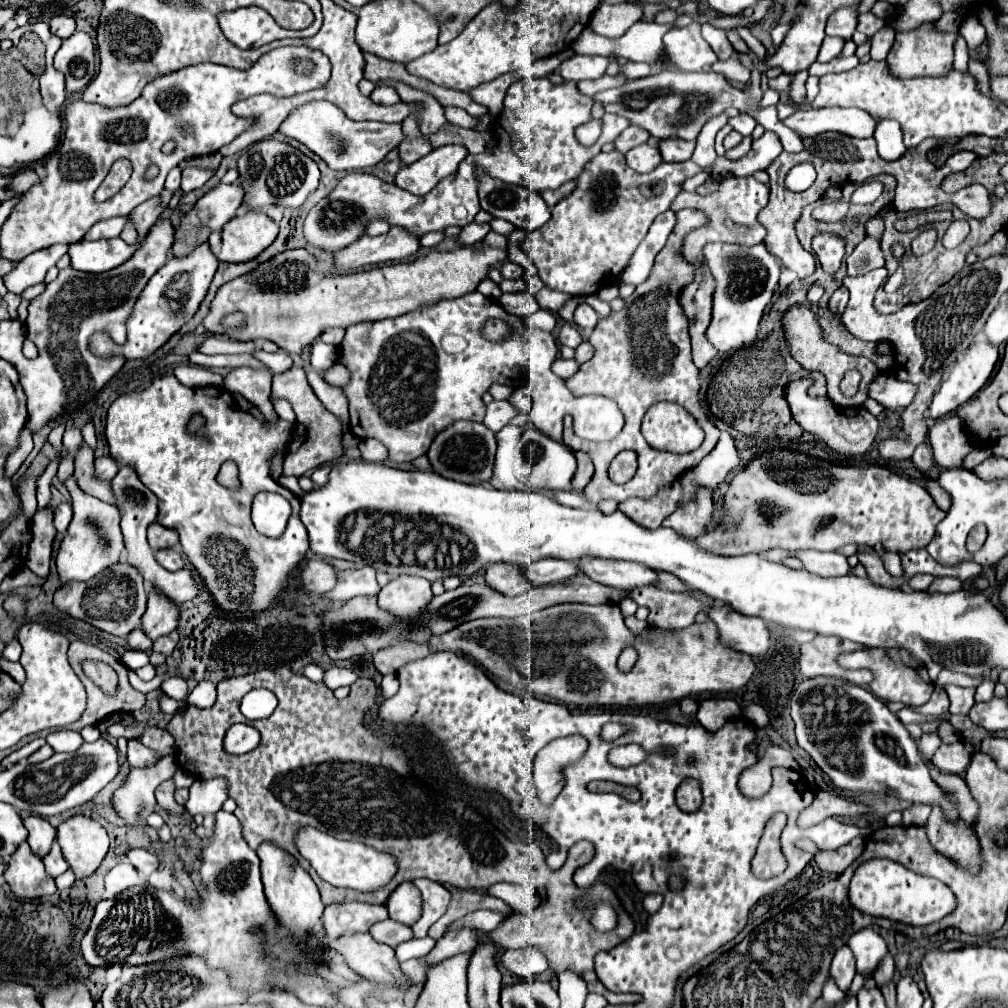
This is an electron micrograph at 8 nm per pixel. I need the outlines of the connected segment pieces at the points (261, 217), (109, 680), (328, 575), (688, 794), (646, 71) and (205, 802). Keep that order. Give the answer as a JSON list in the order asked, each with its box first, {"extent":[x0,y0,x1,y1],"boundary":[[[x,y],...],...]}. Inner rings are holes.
[{"extent":[217,210,279,262],"boundary":[[[243,210],[223,230],[223,244],[217,254],[221,262],[245,262],[263,252],[279,232],[279,224],[261,210]]]},{"extent":[83,662,117,694],"boundary":[[[85,662],[83,664],[83,670],[85,674],[97,684],[101,686],[107,694],[113,694],[115,692],[115,686],[117,686],[117,674],[103,662]]]},{"extent":[303,558,339,594],"boundary":[[[321,558],[307,560],[307,564],[303,568],[303,586],[305,586],[305,592],[325,594],[325,592],[333,590],[337,580],[339,580],[337,574],[339,574],[339,570],[333,564],[321,560]]]},{"extent":[677,778,701,812],"boundary":[[[687,778],[679,784],[677,788],[677,806],[685,812],[693,812],[693,810],[699,810],[701,806],[701,788],[699,788],[699,782],[693,780],[693,778]]]},{"extent":[621,62,651,80],"boundary":[[[627,62],[625,66],[621,66],[621,74],[627,76],[629,80],[633,78],[643,78],[651,74],[651,66],[649,64],[637,64],[637,62]]]},{"extent":[185,776,229,814],"boundary":[[[223,776],[211,780],[195,780],[189,788],[189,800],[185,808],[191,814],[215,814],[229,798],[229,782]]]}]

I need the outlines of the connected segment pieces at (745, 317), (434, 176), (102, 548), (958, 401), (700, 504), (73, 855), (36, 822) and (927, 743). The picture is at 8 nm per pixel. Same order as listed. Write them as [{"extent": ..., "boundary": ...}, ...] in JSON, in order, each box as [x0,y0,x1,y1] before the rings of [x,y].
[{"extent":[705,244,781,354],"boundary":[[[707,244],[705,260],[711,274],[717,280],[715,300],[713,300],[713,320],[707,330],[709,342],[721,354],[733,354],[747,346],[759,342],[759,328],[765,308],[771,302],[773,290],[779,282],[781,264],[779,258],[771,256],[763,244],[759,246],[739,246],[739,244]]]},{"extent":[395,144,467,194],"boundary":[[[449,144],[435,148],[425,158],[397,172],[395,184],[411,194],[427,194],[441,178],[457,172],[457,166],[467,156],[467,148],[461,144]]]},{"extent":[55,476,123,586],"boundary":[[[69,476],[65,480],[65,486],[71,492],[73,498],[73,520],[67,528],[65,538],[61,540],[57,558],[55,558],[55,566],[57,566],[57,574],[59,574],[59,582],[61,586],[69,584],[69,582],[87,582],[93,576],[101,574],[103,570],[111,568],[113,564],[119,562],[119,556],[123,552],[123,534],[119,528],[119,512],[115,506],[97,500],[95,496],[89,496],[85,492],[79,490],[77,482],[73,476]]]},{"extent":[929,340,999,420],"boundary":[[[981,340],[981,342],[971,344],[971,346],[965,350],[963,358],[961,358],[959,362],[955,362],[955,366],[953,366],[949,378],[947,378],[945,382],[941,382],[939,390],[935,392],[933,402],[931,402],[931,406],[929,406],[929,416],[931,416],[933,420],[943,418],[947,412],[953,412],[957,406],[961,406],[963,402],[967,402],[967,400],[989,380],[989,376],[991,376],[995,364],[997,364],[997,360],[999,360],[999,352],[997,352],[997,348],[995,348],[989,340]]]},{"extent":[663,488,713,536],"boundary":[[[699,488],[693,500],[685,506],[673,512],[663,526],[677,528],[681,536],[701,536],[705,530],[711,528],[711,512],[713,512],[713,500],[710,490]]]},{"extent":[57,814,109,878],"boundary":[[[75,814],[57,826],[57,840],[63,856],[77,878],[87,878],[101,864],[109,836],[105,828],[91,816]]]},{"extent":[23,816,55,856],"boundary":[[[25,816],[23,824],[29,830],[27,842],[29,842],[31,850],[37,856],[45,856],[49,852],[49,848],[51,848],[53,838],[55,838],[55,828],[41,816]]]},{"extent":[919,734,939,760],"boundary":[[[933,734],[933,736],[923,736],[921,742],[919,742],[919,748],[921,748],[921,752],[925,754],[925,758],[931,760],[931,754],[939,748],[939,738],[937,738],[935,734]]]}]

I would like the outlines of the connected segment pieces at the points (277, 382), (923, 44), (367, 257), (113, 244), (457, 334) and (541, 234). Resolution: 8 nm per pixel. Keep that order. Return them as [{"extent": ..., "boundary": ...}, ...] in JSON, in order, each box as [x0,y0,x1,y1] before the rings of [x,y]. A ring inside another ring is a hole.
[{"extent":[270,364,343,478],"boundary":[[[293,364],[287,372],[274,374],[270,400],[273,398],[287,398],[293,404],[293,410],[297,414],[297,426],[295,426],[295,438],[290,442],[283,460],[283,476],[295,476],[301,478],[305,472],[319,468],[325,462],[333,462],[341,458],[341,434],[343,424],[337,416],[325,410],[321,400],[315,396],[313,388],[307,382],[307,374],[299,364]]]},{"extent":[887,24,955,78],"boundary":[[[923,24],[911,32],[897,32],[895,46],[891,46],[887,54],[889,68],[899,78],[941,76],[953,66],[953,42],[955,42],[955,34],[937,32],[933,24]]]},{"extent":[335,226,419,272],"boundary":[[[391,226],[387,234],[367,236],[363,234],[351,246],[335,254],[337,268],[341,272],[353,272],[361,266],[373,266],[387,260],[403,260],[419,250],[419,238],[407,228]]]},{"extent":[69,238,137,274],"boundary":[[[103,238],[97,242],[81,240],[69,246],[69,256],[75,270],[99,274],[121,266],[125,260],[129,260],[129,256],[133,256],[135,250],[137,246],[125,244],[121,238]]]},{"extent":[339,292,577,462],"boundary":[[[479,292],[465,294],[457,300],[441,300],[441,304],[433,304],[433,308],[425,308],[425,312],[413,312],[413,316],[397,316],[389,320],[359,322],[349,326],[345,332],[345,340],[339,346],[339,362],[345,364],[351,372],[351,382],[343,388],[349,398],[351,432],[357,438],[381,440],[389,448],[389,458],[393,462],[411,462],[427,454],[433,438],[455,420],[481,422],[485,416],[485,404],[481,402],[483,392],[487,392],[491,384],[505,384],[513,388],[526,386],[533,398],[530,421],[535,424],[535,428],[549,434],[553,440],[561,440],[563,416],[573,412],[573,404],[577,402],[577,398],[569,392],[565,380],[551,370],[559,353],[556,338],[554,339],[552,333],[537,328],[533,330],[539,334],[529,338],[531,326],[523,322],[523,318],[507,314],[505,308]],[[487,318],[507,320],[513,326],[513,334],[503,344],[485,340],[479,330]]]},{"extent":[523,150,703,296],"boundary":[[[617,150],[601,152],[585,164],[583,172],[577,178],[577,188],[567,198],[563,198],[553,206],[551,220],[543,224],[539,230],[529,234],[529,240],[523,244],[523,250],[537,266],[539,276],[547,288],[567,292],[571,296],[595,294],[601,288],[611,286],[619,280],[619,274],[627,268],[633,252],[645,238],[653,220],[665,210],[669,210],[671,202],[681,192],[681,184],[701,170],[703,168],[693,160],[685,160],[685,162],[661,162],[653,172],[639,174],[627,166],[625,156],[621,152]]]}]

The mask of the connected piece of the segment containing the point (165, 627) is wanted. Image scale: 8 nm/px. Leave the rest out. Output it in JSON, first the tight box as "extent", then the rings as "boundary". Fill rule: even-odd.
{"extent":[139,592,179,642],"boundary":[[[149,592],[147,610],[141,616],[139,628],[151,638],[151,642],[155,642],[157,638],[171,634],[177,628],[177,612],[179,608],[171,600],[165,600],[163,596]]]}

